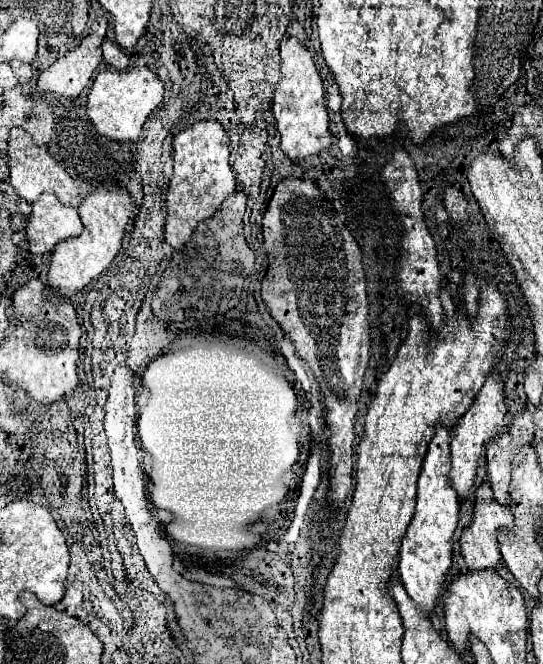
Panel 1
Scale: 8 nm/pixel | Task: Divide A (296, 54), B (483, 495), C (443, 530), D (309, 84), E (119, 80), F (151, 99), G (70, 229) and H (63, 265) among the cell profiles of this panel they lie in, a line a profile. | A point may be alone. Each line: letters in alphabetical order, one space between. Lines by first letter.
A D
B
C
E F
G
H

